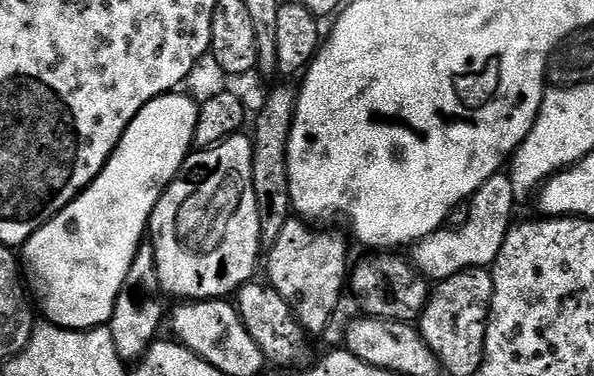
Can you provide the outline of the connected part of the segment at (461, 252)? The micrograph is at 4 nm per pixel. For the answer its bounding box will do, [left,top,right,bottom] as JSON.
[413,172,516,282]

